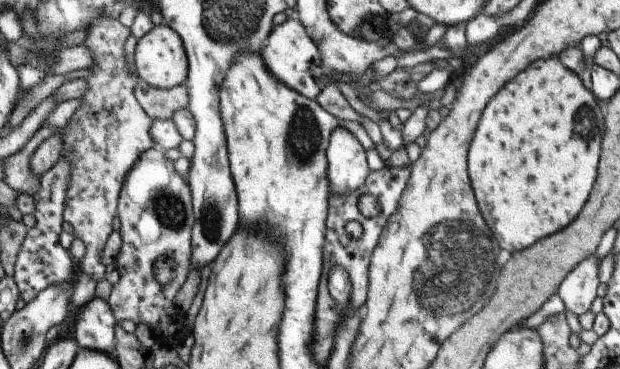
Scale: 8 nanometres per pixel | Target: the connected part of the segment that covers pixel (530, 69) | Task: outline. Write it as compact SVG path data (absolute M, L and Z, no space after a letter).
M555 56L549 57L549 59L536 59L531 65L527 65L517 77L513 77L509 83L505 83L505 85L491 97L489 105L485 105L485 109L483 109L483 113L481 113L481 117L479 117L479 123L477 123L473 141L471 141L471 145L469 145L469 153L467 153L467 173L469 173L469 179L471 179L471 189L473 189L473 195L475 195L479 213L481 213L483 221L487 223L491 235L495 237L495 241L497 241L497 245L499 245L501 249L505 249L505 251L511 253L511 251L515 251L515 249L529 247L529 245L533 245L535 241L539 241L539 239L543 239L543 237L549 237L551 233L555 233L563 229L566 225L569 225L581 211L595 181L596 167L600 154L600 141L602 133L604 132L604 118L601 115L601 111L602 108L597 105L592 93L585 89L579 77L569 68L561 65L559 59L555 59Z

